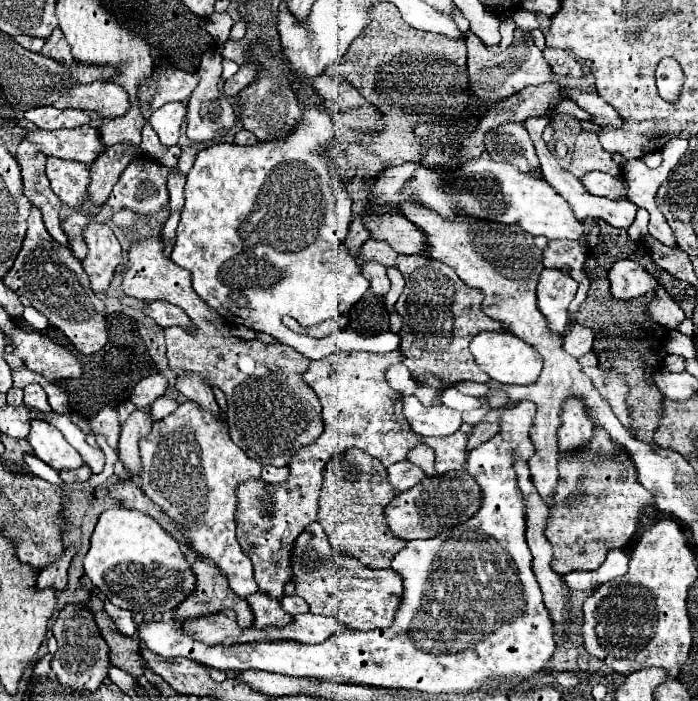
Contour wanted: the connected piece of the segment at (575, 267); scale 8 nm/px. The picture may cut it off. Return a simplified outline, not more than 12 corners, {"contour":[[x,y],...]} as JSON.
{"contour":[[552,240],[544,250],[546,268],[568,266],[580,282],[570,310],[586,300],[586,248],[578,240]]}

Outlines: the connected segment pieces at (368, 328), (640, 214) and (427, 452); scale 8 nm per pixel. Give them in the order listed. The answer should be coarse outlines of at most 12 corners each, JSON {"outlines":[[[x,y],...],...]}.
{"outlines":[[[366,292],[350,310],[348,328],[362,336],[386,332],[384,300]],[[648,210],[636,212],[634,224],[628,228],[632,240],[648,234]],[[418,444],[408,460],[422,464],[426,476],[434,474],[434,452]]]}

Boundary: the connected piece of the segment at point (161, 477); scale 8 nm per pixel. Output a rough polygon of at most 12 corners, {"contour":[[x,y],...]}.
{"contour":[[190,400],[140,440],[142,490],[258,592],[236,540],[238,486],[262,464]]}

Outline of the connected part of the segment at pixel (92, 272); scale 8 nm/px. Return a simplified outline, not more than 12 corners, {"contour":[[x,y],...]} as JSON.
{"contour":[[108,224],[84,230],[84,270],[106,292],[122,248]]}

